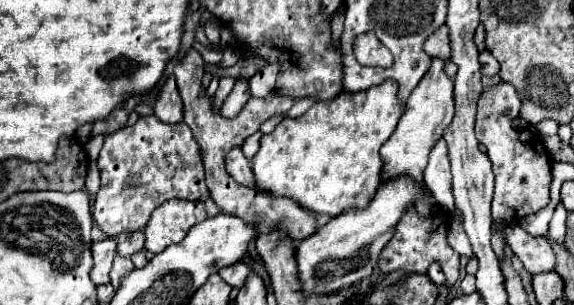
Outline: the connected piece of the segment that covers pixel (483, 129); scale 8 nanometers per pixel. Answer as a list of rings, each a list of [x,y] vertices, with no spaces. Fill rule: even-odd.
[[[497,84],[483,90],[477,104],[477,140],[487,146],[487,156],[493,164],[495,194],[493,194],[493,220],[505,222],[507,226],[519,224],[527,214],[539,212],[549,202],[551,186],[551,162],[543,148],[541,138],[529,130],[515,130],[511,120],[519,116],[521,100],[513,86]]]

